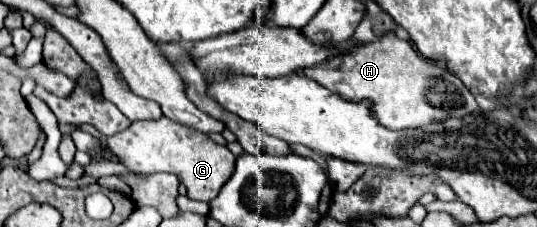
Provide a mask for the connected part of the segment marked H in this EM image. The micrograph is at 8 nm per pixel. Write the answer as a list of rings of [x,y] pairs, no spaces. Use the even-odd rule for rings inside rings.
[[[391,33],[381,41],[351,47],[347,53],[337,55],[319,67],[305,69],[303,73],[343,99],[369,99],[373,117],[393,131],[421,129],[429,123],[443,123],[443,119],[465,117],[481,111],[471,91],[455,75],[427,61],[409,41],[401,41]]]

